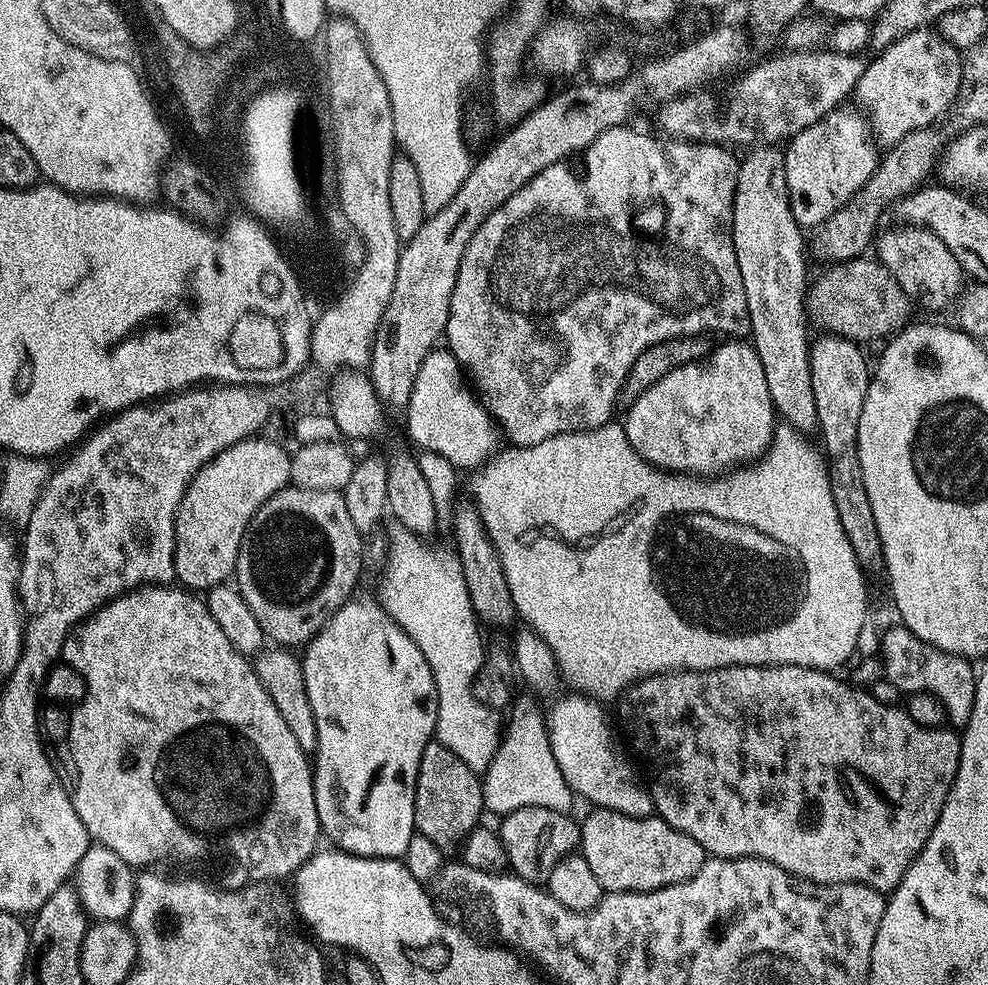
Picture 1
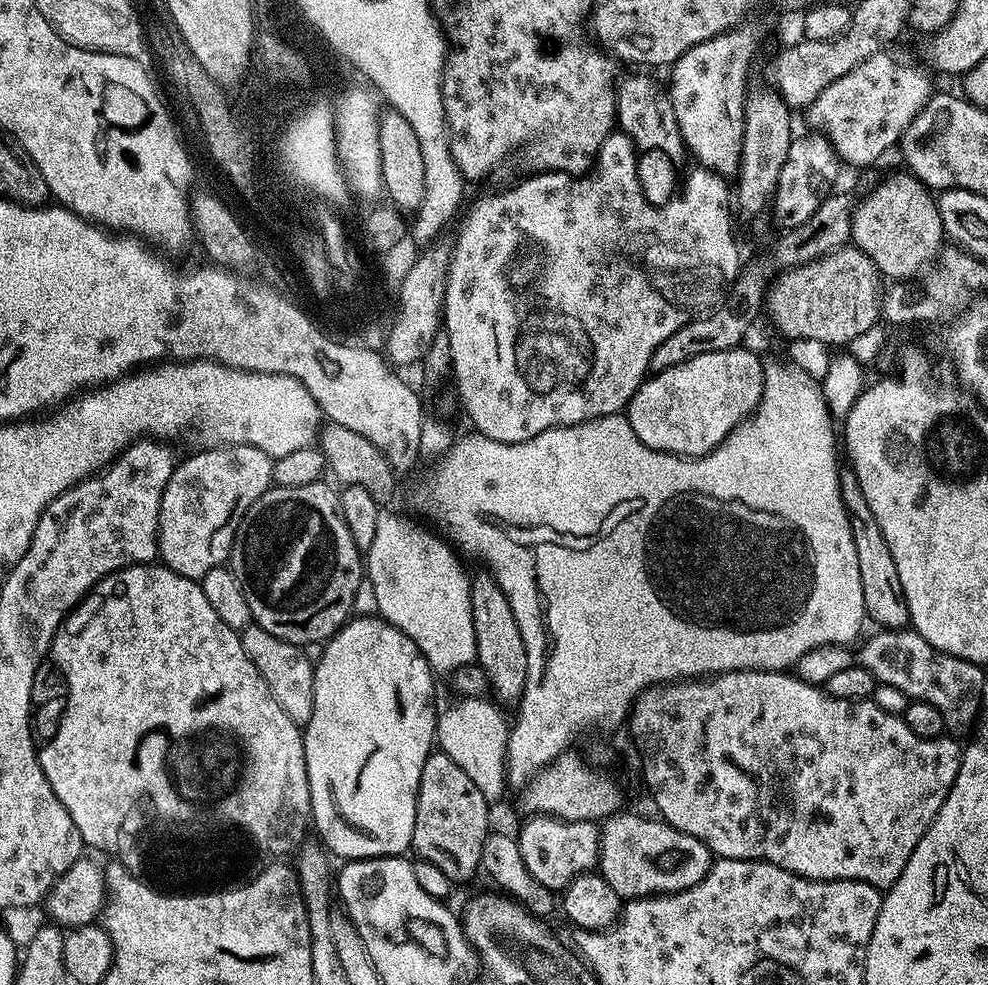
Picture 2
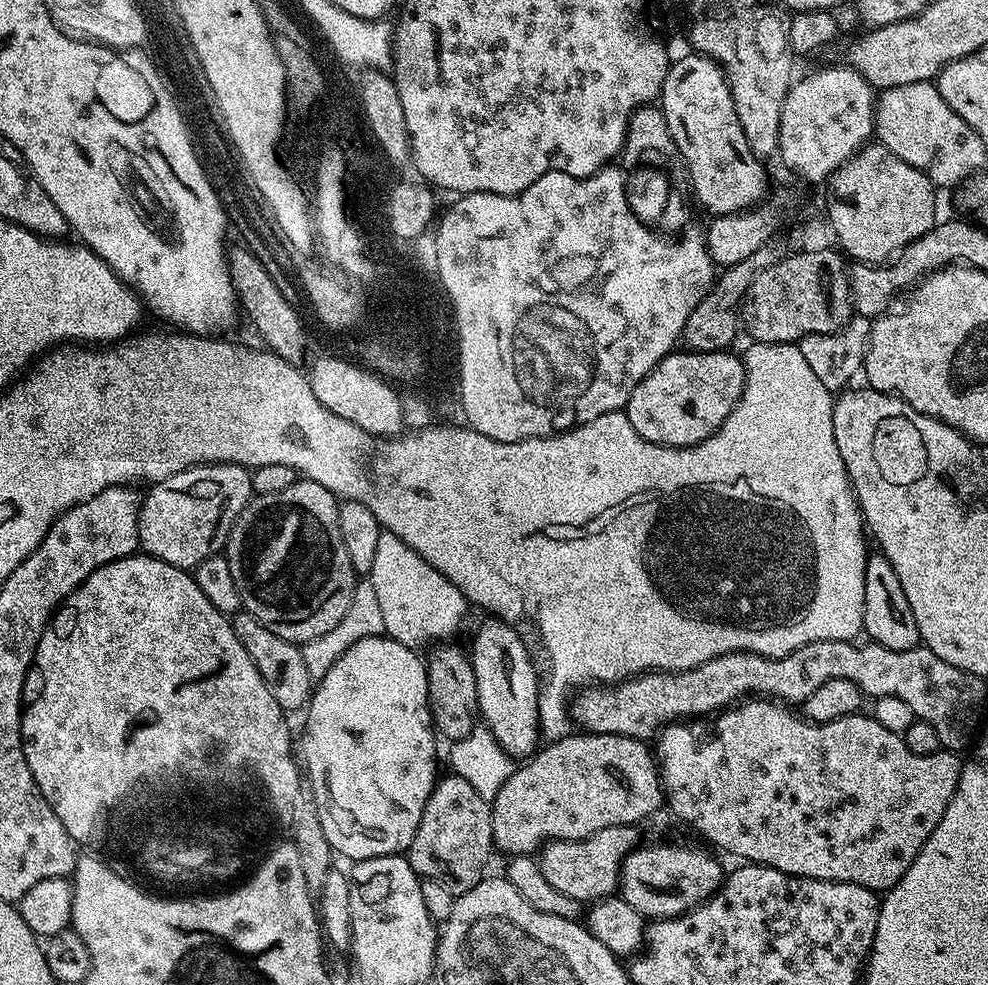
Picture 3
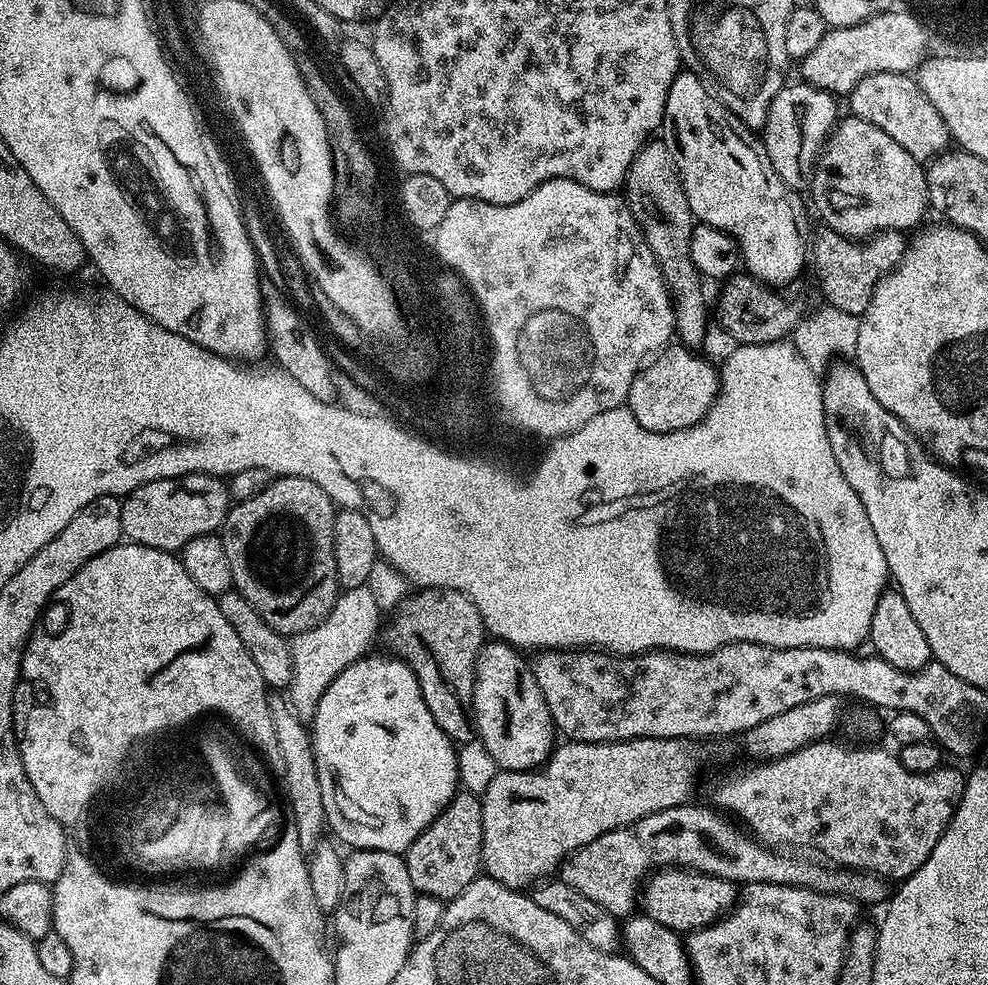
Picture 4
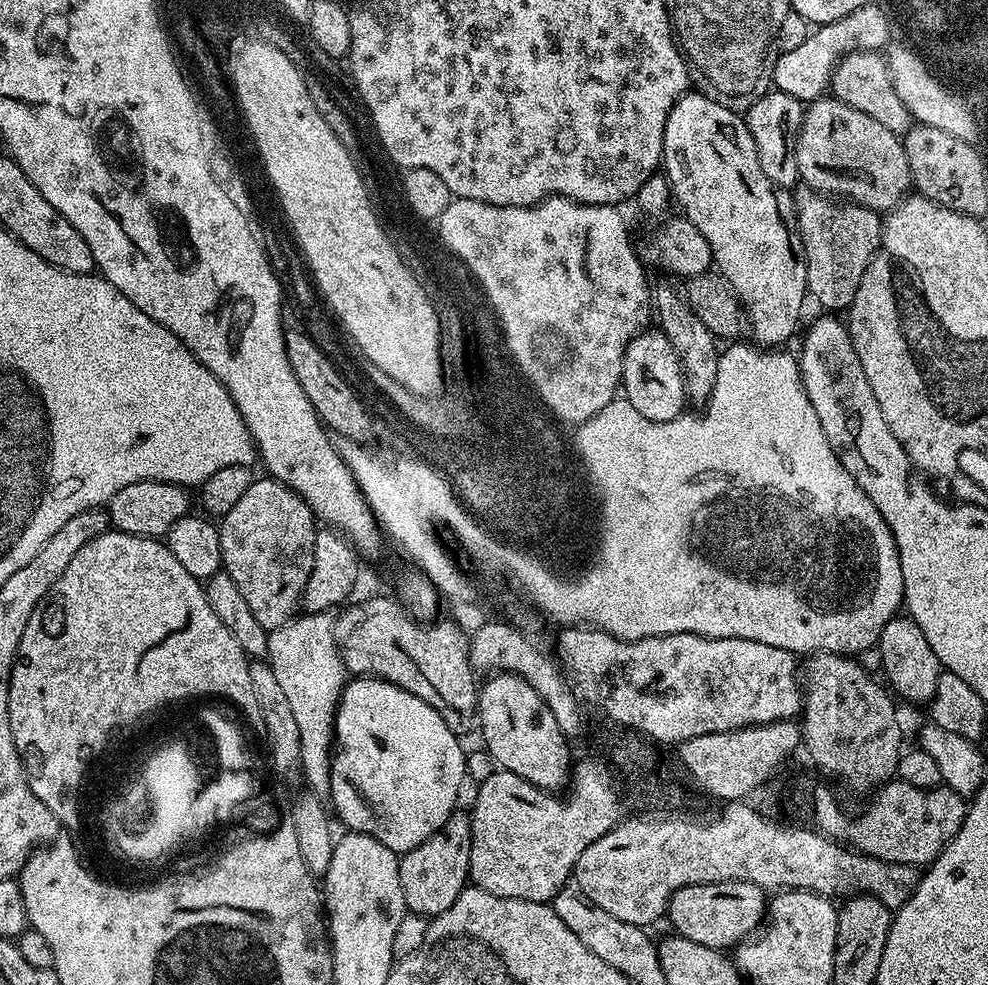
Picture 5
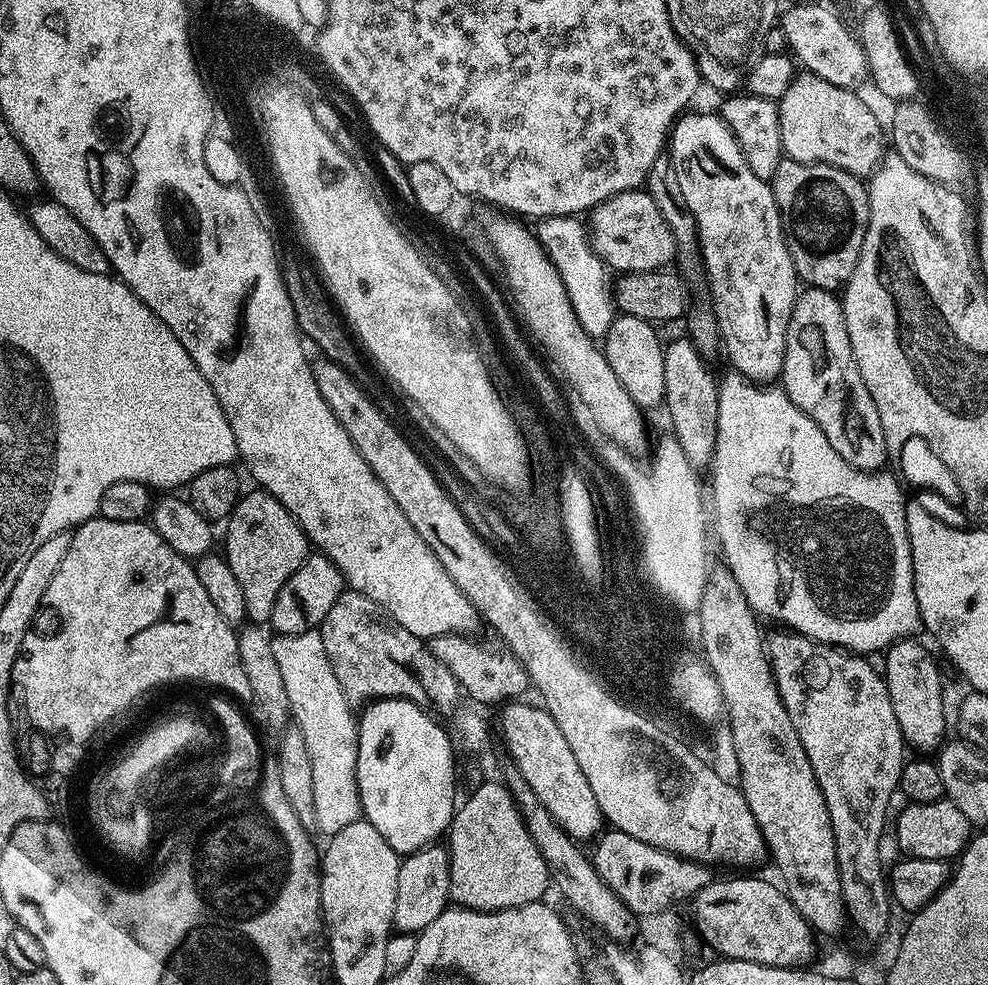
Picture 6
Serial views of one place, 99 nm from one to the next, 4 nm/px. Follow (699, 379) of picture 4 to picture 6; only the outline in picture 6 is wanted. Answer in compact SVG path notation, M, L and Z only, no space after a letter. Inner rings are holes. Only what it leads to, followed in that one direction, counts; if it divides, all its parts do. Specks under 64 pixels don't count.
M620 314L612 321L607 334L602 338L602 351L606 362L610 362L610 370L614 370L618 382L626 386L626 394L630 394L630 398L634 398L634 402L642 410L649 410L648 408L654 407L655 404L664 404L664 344L656 333L656 328L653 321Z

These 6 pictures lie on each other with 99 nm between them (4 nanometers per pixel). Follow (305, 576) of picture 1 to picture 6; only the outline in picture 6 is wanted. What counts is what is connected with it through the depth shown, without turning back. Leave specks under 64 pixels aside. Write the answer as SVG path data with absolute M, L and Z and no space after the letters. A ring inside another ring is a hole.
M263 490L255 491L245 491L228 513L222 555L234 578L238 578L238 586L242 586L242 598L246 598L245 617L253 624L264 626L274 610L278 590L282 590L286 578L290 578L290 574L294 574L294 570L298 570L310 555L310 541L278 498Z

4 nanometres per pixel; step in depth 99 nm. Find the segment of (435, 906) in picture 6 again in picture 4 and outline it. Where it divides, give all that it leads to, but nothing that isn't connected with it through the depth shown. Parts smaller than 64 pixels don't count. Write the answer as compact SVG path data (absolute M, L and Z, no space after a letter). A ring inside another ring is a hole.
M457 791L456 796L414 838L414 842L403 853L404 865L410 874L410 882L416 891L422 895L432 895L434 898L447 902L462 894L470 882L474 882L482 872L482 806L481 797L474 792Z

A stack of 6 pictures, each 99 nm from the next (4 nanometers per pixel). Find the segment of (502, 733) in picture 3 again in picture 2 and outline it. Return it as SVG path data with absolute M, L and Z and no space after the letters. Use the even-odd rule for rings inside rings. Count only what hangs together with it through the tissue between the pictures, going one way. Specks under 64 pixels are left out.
M480 570L477 576L471 577L471 582L470 606L474 614L478 666L487 674L491 691L496 691L497 701L519 701L526 682L526 646L522 642L518 622L514 622L514 610L510 610L510 602L502 586L498 586L487 571Z

